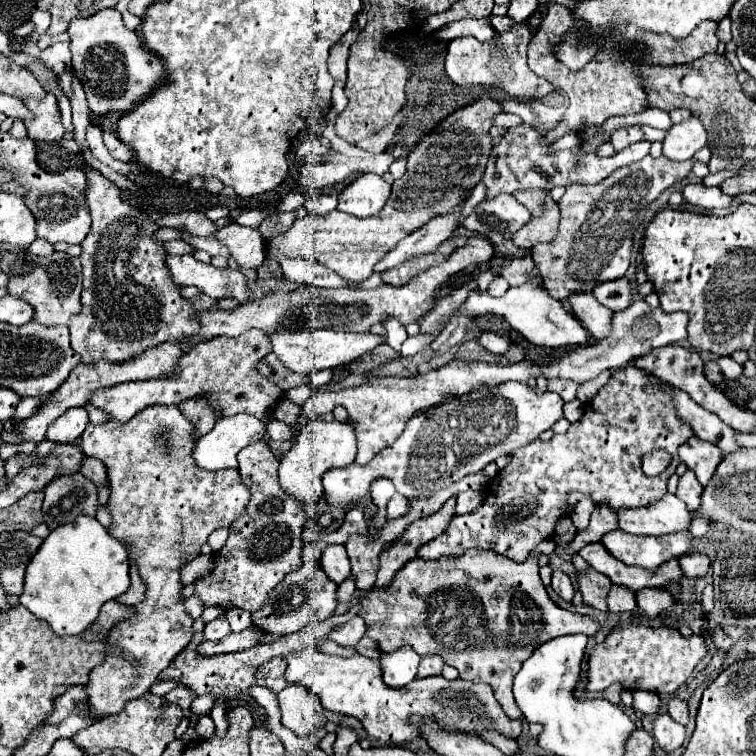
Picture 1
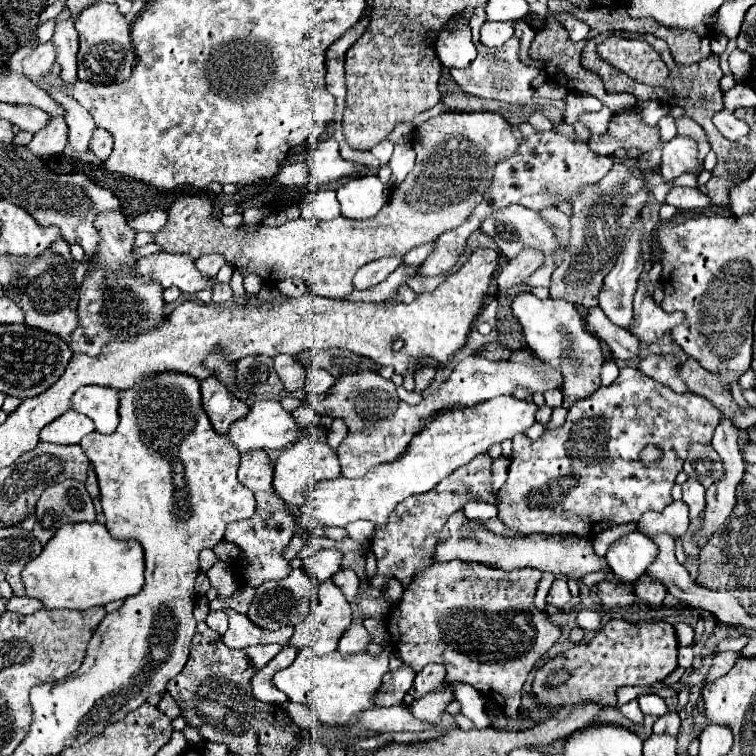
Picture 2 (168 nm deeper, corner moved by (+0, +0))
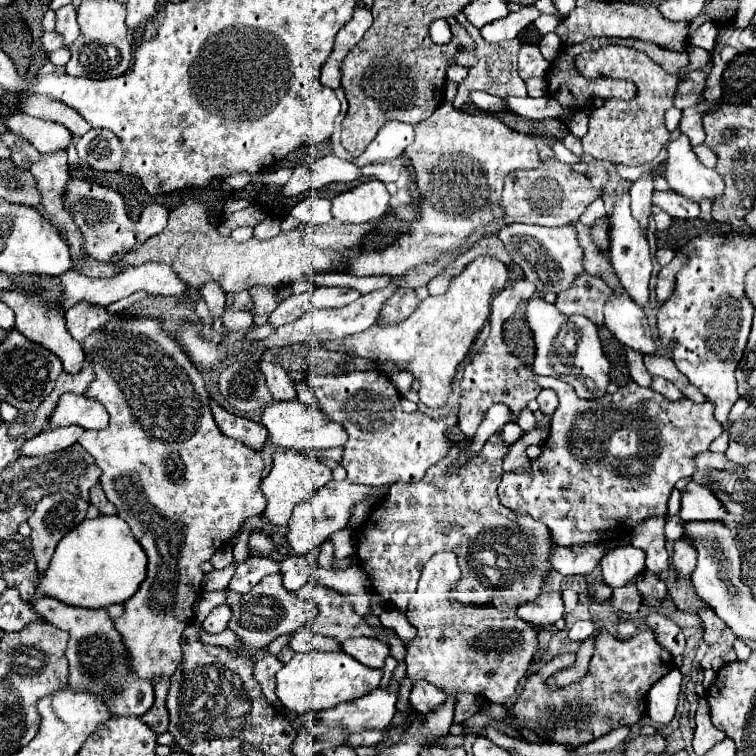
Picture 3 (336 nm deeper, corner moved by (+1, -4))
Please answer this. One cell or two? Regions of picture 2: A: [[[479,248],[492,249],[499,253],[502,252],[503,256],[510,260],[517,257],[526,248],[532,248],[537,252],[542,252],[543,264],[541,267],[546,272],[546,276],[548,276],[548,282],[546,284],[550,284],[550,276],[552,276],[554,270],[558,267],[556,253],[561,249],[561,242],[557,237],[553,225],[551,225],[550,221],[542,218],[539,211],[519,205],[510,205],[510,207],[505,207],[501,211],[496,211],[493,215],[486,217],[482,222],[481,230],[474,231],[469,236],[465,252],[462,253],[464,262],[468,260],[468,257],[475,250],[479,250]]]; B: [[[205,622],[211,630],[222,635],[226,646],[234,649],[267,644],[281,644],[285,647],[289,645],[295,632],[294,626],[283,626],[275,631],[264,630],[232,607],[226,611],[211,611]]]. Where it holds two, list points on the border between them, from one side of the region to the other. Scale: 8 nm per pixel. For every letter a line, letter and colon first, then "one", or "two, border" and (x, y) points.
A: two, border (480, 230), (487, 233), (501, 251)
B: two, border (226, 611), (228, 625), (222, 635)

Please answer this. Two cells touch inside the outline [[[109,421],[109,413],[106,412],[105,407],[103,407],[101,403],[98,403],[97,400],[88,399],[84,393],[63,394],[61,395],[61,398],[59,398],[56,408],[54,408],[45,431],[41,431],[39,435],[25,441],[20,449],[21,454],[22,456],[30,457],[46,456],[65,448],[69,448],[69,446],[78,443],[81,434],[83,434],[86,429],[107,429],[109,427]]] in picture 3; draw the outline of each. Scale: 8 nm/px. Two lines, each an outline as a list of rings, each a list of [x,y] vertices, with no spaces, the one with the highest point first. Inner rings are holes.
[[[67,393],[59,398],[46,429],[74,424],[84,430],[102,430],[109,427],[109,421],[109,413],[97,400],[88,399],[84,393]]]
[[[74,424],[61,428],[45,429],[39,435],[24,442],[20,449],[21,454],[22,456],[37,457],[61,451],[78,443],[84,431],[80,426]]]

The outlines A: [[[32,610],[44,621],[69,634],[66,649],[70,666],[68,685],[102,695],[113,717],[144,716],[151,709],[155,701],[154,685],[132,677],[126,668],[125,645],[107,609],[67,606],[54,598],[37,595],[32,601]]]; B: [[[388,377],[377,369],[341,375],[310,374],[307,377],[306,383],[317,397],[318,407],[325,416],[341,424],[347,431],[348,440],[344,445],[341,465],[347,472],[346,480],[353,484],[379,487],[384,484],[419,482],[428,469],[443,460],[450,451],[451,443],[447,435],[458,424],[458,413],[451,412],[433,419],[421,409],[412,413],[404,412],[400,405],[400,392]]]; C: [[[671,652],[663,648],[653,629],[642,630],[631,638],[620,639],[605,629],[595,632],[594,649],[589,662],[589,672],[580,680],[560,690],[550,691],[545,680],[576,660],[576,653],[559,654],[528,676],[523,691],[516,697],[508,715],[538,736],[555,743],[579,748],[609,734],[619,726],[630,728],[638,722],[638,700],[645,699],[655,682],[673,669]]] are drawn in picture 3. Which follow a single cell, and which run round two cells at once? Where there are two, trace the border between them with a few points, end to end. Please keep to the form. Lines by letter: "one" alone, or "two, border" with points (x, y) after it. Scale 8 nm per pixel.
A: one
B: one
C: one

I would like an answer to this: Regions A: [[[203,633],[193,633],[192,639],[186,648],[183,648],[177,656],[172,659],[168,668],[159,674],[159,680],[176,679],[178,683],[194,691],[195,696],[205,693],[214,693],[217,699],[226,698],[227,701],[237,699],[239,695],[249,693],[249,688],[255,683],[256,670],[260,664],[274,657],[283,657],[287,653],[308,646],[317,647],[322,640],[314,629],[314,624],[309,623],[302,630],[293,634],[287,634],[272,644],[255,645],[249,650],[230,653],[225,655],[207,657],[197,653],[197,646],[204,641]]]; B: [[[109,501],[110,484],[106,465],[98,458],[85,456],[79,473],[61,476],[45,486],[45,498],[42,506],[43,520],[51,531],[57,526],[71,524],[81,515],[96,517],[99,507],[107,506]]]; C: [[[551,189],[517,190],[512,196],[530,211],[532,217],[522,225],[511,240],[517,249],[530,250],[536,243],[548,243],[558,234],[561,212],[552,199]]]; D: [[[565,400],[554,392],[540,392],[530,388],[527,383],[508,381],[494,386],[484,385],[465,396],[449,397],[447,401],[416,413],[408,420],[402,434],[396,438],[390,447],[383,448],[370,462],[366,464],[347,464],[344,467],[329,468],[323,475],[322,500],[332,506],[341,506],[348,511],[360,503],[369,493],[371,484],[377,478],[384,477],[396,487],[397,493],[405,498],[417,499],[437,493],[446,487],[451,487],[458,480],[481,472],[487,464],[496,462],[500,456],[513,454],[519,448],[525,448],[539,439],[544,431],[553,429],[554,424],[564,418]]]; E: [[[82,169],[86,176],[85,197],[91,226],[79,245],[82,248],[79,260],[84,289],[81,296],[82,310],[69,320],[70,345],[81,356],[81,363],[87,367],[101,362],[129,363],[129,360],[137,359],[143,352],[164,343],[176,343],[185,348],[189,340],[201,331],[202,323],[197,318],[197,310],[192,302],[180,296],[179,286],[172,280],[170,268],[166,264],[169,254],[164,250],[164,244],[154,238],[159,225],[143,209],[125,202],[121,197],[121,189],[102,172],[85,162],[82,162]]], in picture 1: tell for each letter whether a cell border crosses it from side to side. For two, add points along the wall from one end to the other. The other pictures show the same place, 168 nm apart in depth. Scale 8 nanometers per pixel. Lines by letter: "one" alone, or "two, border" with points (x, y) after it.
A: one
B: two, border (79, 473), (82, 473), (97, 488), (97, 499), (100, 505)
C: two, border (544, 190), (544, 202), (541, 213), (532, 217)
D: one
E: one

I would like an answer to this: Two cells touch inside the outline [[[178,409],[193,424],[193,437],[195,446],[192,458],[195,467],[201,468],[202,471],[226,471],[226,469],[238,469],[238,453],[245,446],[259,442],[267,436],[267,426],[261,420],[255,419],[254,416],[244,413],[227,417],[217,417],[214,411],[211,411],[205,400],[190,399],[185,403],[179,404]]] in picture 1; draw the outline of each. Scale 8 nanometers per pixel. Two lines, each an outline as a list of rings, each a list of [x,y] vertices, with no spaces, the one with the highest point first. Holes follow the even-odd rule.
[[[203,399],[185,400],[185,403],[178,405],[178,409],[193,424],[192,436],[194,439],[207,434],[219,420],[219,417],[215,415],[214,411],[211,411],[211,407]]]
[[[244,413],[233,416],[219,417],[219,420],[214,425],[212,430],[209,430],[204,436],[195,439],[192,458],[195,462],[195,467],[201,468],[202,471],[210,471],[214,474],[215,471],[226,471],[226,469],[238,469],[239,462],[237,459],[238,453],[245,446],[259,442],[267,436],[267,426],[261,420],[255,419],[254,416]]]

